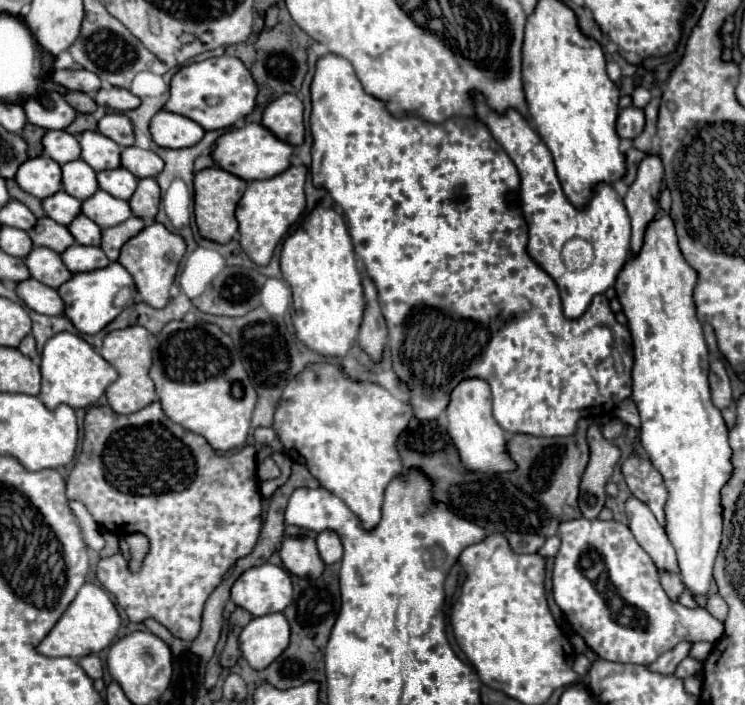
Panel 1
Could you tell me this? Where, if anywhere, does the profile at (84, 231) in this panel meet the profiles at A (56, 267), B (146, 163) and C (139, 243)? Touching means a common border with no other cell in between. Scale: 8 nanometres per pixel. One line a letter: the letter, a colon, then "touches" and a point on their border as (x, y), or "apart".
A: apart
B: apart
C: apart

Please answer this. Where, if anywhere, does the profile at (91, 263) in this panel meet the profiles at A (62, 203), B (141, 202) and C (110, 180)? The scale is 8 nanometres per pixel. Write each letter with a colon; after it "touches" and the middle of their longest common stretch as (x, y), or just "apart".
A: apart
B: apart
C: apart

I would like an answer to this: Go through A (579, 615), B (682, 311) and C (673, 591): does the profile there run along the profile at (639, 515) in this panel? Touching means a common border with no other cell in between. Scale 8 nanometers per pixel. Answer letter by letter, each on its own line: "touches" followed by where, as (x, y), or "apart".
A: touches (642, 549)
B: touches (673, 549)
C: touches (669, 572)

